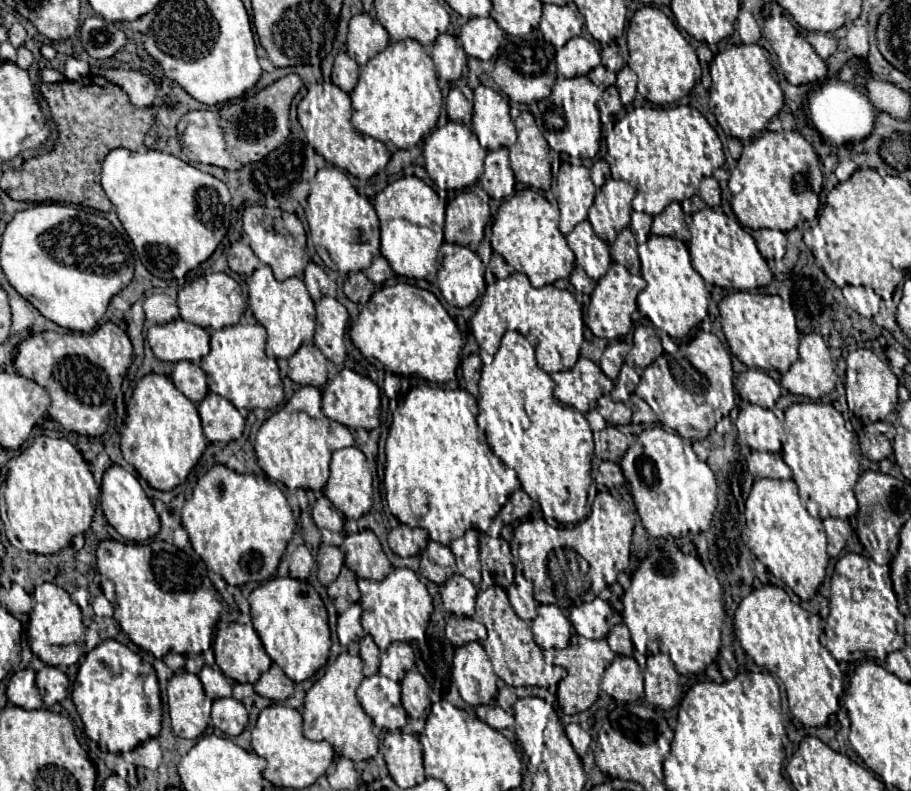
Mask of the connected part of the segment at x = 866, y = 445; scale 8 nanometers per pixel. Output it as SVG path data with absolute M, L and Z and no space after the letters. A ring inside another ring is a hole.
M880 420L880 422L870 422L866 424L860 432L860 450L866 458L870 460L882 460L892 456L892 438L894 438L894 428L892 424Z

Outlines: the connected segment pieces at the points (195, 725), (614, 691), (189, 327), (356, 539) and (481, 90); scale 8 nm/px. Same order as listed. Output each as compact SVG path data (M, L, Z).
M178 672L167 685L167 707L172 730L182 738L198 738L210 722L213 701L202 690L196 674Z
M616 656L606 668L600 690L618 702L636 702L644 698L644 674L632 656Z
M176 318L168 324L156 324L148 330L148 344L162 362L188 360L200 364L210 352L208 332L196 324Z
M360 530L356 534L348 534L340 546L340 552L344 554L344 564L352 568L356 578L382 580L392 570L372 530Z
M478 86L473 95L474 112L468 128L476 132L480 146L492 152L496 148L510 148L516 144L516 130L510 118L508 100L486 86Z

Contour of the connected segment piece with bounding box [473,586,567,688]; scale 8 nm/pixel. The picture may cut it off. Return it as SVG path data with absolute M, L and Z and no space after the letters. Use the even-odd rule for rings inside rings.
M490 586L482 592L478 592L473 619L486 626L487 639L482 643L482 646L494 666L496 676L500 676L508 686L549 688L557 686L560 680L567 675L564 668L549 666L544 662L542 650L534 642L530 624L524 622L522 618L518 618L518 614L512 610L504 588Z

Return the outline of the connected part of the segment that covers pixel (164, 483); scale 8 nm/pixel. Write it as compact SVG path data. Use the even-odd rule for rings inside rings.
M146 374L134 388L132 402L120 432L120 448L124 460L144 478L154 490L174 490L186 480L208 442L202 434L196 404L176 390L168 376Z

